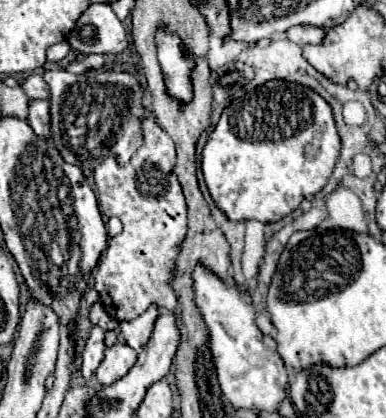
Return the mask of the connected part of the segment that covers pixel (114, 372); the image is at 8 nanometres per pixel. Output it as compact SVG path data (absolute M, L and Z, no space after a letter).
M116 342L112 348L106 348L106 356L96 370L96 380L104 386L120 380L132 368L132 364L136 364L136 356L138 354L130 346Z

